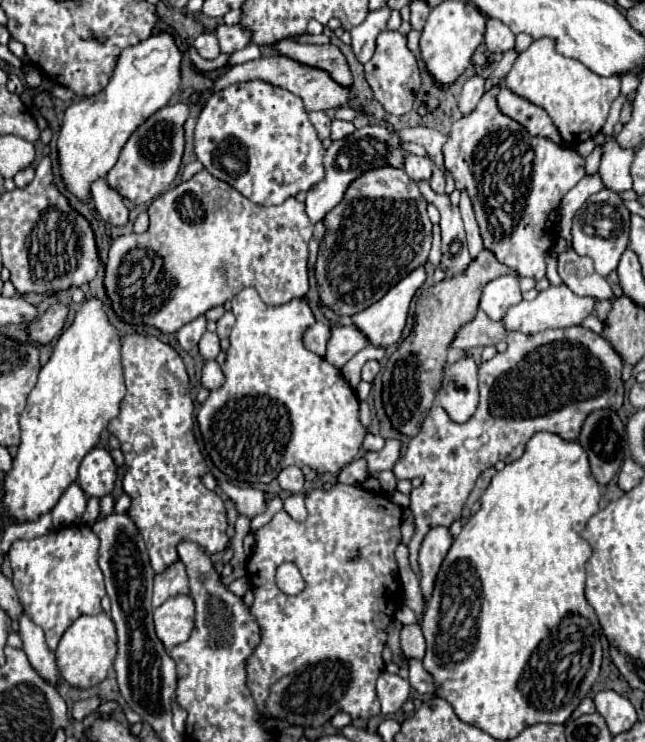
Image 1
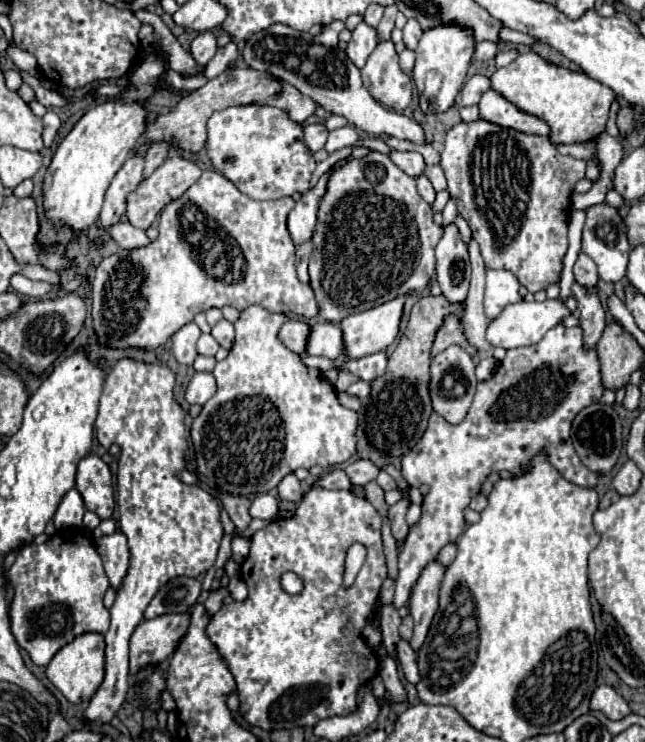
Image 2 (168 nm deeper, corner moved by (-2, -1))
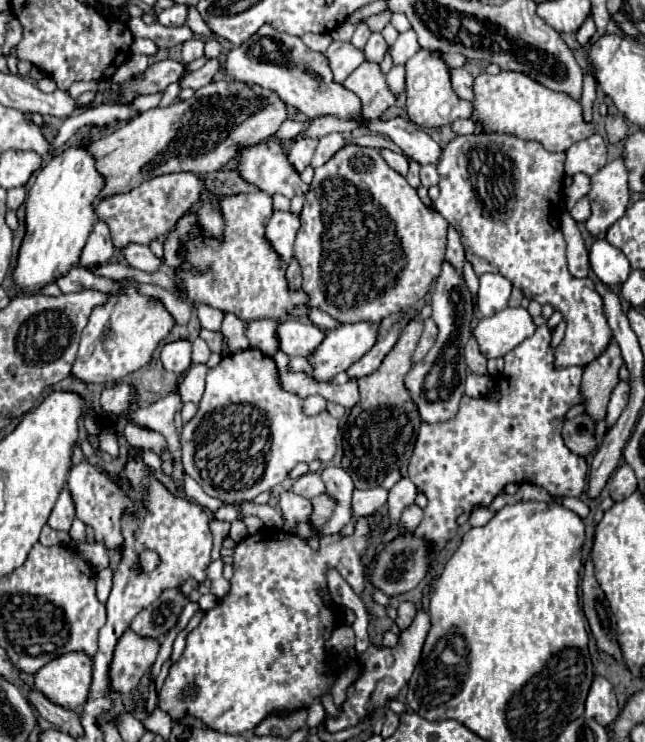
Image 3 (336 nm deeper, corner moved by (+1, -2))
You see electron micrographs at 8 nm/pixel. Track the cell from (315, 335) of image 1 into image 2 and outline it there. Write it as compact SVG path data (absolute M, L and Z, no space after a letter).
M289 319L289 321L283 323L281 329L279 329L279 339L281 339L283 345L287 345L287 349L291 349L293 353L305 353L307 337L309 337L309 323L299 321L299 319Z

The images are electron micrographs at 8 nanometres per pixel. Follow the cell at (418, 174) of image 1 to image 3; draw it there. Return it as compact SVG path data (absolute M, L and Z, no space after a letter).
M382 150L380 154L382 154L382 158L388 162L388 166L392 166L398 174L406 176L406 172L408 172L408 158L406 158L404 154L396 154L396 152L392 152L392 150Z

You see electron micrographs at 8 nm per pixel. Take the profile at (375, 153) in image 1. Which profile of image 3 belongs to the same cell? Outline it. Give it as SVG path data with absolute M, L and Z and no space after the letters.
M274 212L268 220L268 240L276 246L276 252L284 258L284 266L288 266L294 254L294 240L300 230L300 218L294 212Z

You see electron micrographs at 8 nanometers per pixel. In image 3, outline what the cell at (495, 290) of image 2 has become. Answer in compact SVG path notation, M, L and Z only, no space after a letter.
M482 274L478 290L478 308L482 316L492 316L504 306L512 292L512 282L502 274Z

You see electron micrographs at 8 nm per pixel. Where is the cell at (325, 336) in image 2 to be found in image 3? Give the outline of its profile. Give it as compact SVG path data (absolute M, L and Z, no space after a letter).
M294 318L280 322L280 350L290 356L310 358L324 338L326 332L312 322L302 322Z

